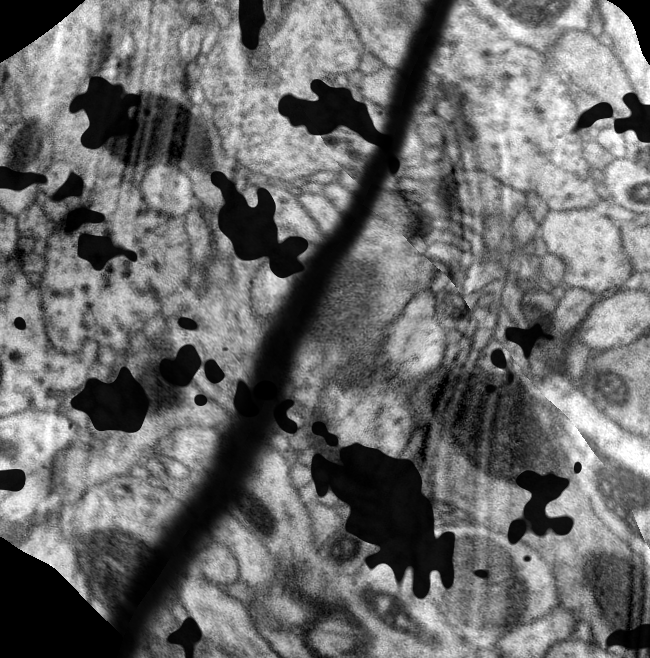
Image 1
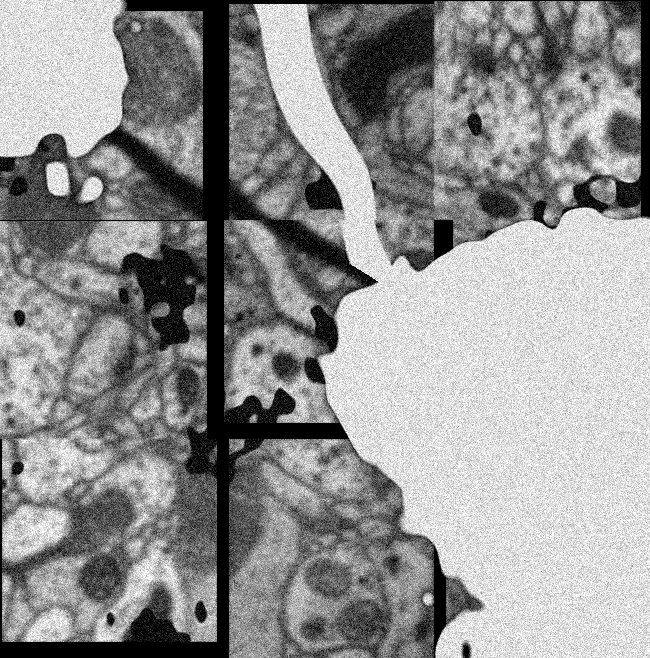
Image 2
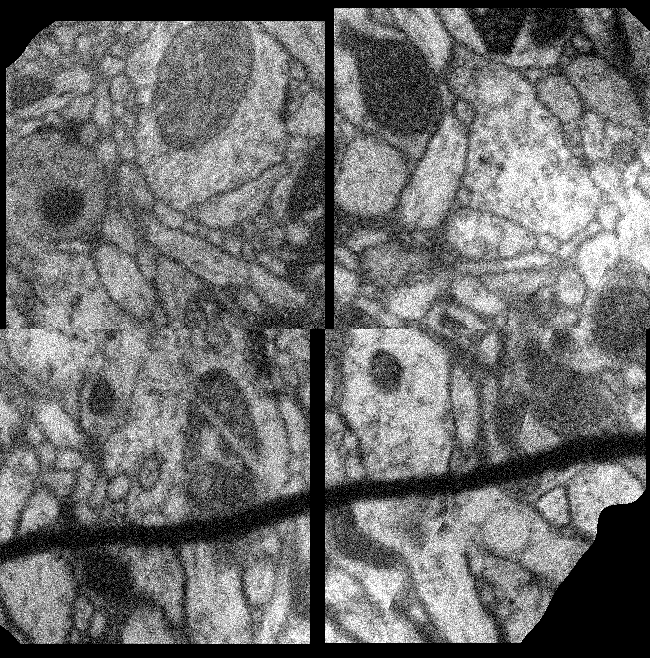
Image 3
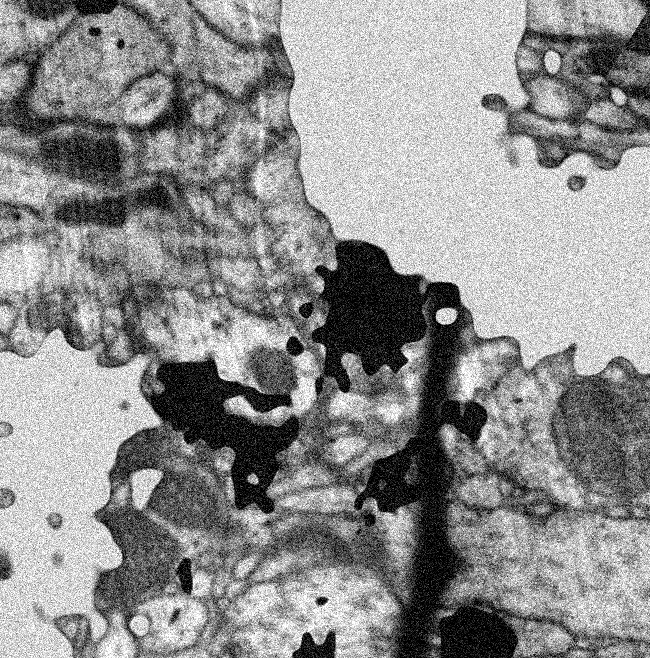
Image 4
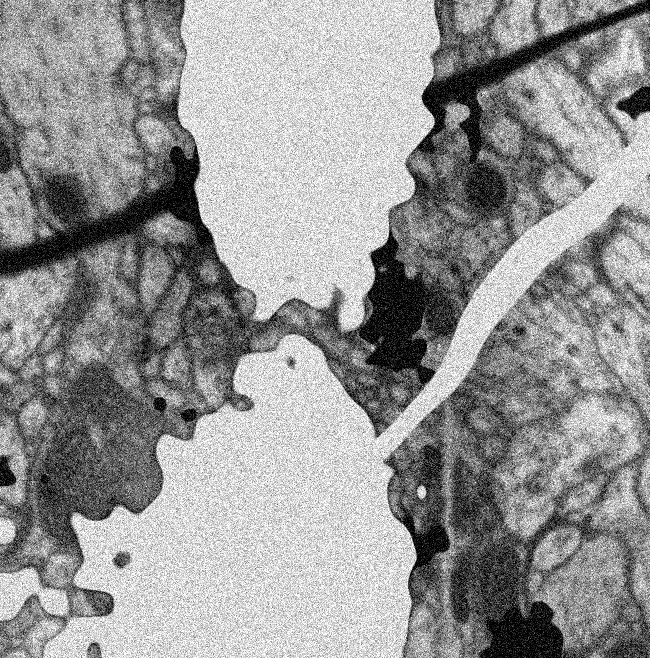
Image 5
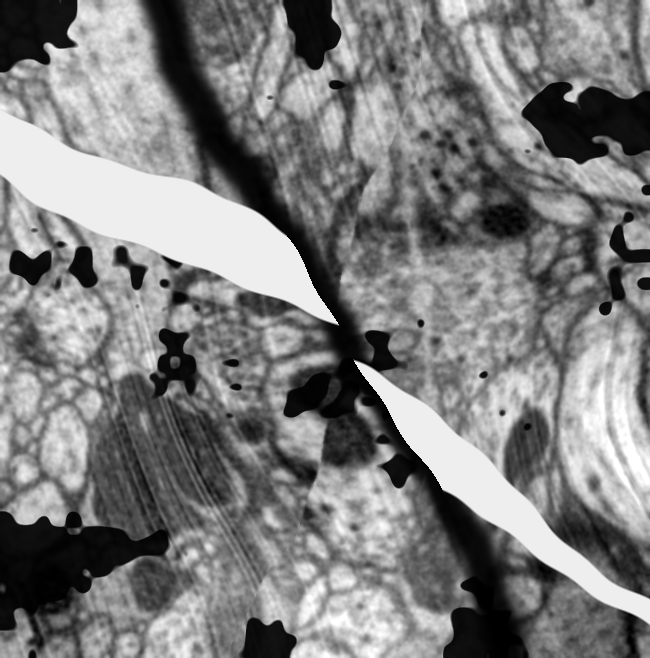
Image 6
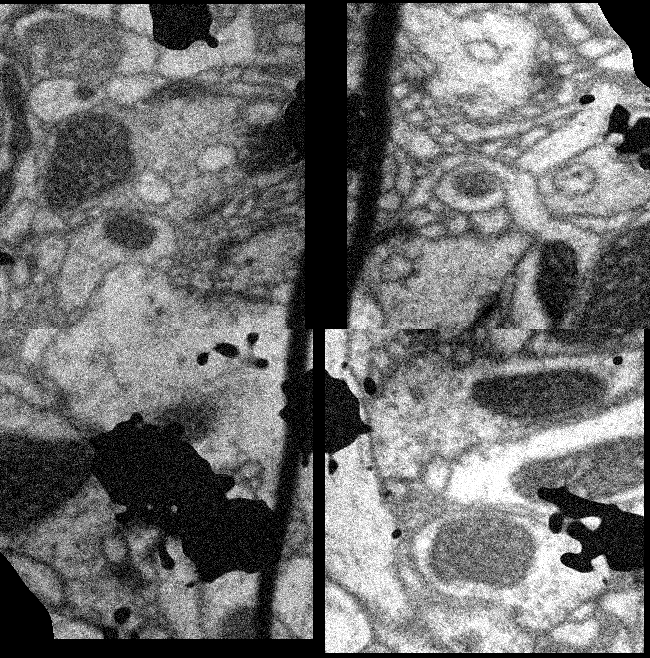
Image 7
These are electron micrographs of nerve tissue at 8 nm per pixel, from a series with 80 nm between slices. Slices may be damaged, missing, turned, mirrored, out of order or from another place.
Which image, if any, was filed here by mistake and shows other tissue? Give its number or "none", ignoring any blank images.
7

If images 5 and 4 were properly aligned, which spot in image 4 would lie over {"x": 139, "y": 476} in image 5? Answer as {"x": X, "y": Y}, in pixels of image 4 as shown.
{"x": 157, "y": 504}

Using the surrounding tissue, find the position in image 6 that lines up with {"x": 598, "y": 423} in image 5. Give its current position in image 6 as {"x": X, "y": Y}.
{"x": 519, "y": 397}

